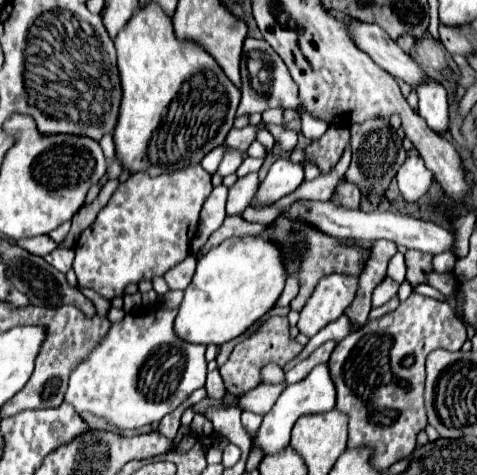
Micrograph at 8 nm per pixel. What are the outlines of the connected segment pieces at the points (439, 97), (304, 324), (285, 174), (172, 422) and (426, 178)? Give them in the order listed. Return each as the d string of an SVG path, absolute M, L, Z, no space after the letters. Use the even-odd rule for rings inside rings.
M426 78L424 84L416 86L416 94L418 94L418 114L426 120L426 124L434 132L444 134L448 130L446 88L438 80Z
M348 274L324 276L324 280L320 280L320 284L314 288L312 296L308 298L306 306L300 312L298 320L300 334L314 336L326 324L338 320L354 300L356 288L358 288L356 276Z
M276 160L268 172L268 176L258 184L254 198L250 200L250 206L254 210L262 210L268 204L280 200L282 196L294 192L304 180L304 170L298 164L292 164L290 160Z
M166 415L158 425L157 430L166 438L173 441L176 437L176 434L181 426L180 416L179 415ZM176 417L176 419L174 419Z
M408 154L406 162L400 166L398 174L398 188L407 202L416 202L428 194L432 186L432 172L420 160L420 154Z

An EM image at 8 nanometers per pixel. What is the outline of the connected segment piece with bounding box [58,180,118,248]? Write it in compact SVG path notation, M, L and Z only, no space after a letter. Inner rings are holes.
M108 180L108 182L104 184L104 188L100 190L98 198L96 198L92 204L82 206L82 208L76 212L76 216L72 218L72 228L70 228L68 236L64 238L64 242L58 244L60 248L68 248L68 246L72 248L72 246L78 242L78 236L96 220L98 212L106 206L106 202L110 200L110 196L112 196L112 192L116 190L116 186L118 186L118 180Z

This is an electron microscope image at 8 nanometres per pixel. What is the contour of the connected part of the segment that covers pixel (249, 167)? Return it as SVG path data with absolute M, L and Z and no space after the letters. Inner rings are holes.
M246 157L243 163L240 165L236 174L238 177L244 177L246 174L252 171L259 171L263 164L263 159L254 159L251 157Z

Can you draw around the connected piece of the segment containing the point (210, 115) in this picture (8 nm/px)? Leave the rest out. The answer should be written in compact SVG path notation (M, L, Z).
M146 4L142 8L136 10L136 14L132 16L132 20L118 32L116 40L114 40L114 46L116 46L116 52L118 52L118 72L120 72L120 82L122 82L122 102L120 102L120 116L118 116L118 122L116 122L116 128L112 132L114 136L114 148L116 148L116 160L122 162L122 168L128 170L130 174L136 174L136 172L152 172L152 176L160 176L160 174L168 174L168 172L176 172L176 170L182 170L186 166L192 166L192 164L200 164L200 160L216 146L222 146L232 124L234 124L234 116L236 116L236 110L238 110L238 104L240 104L240 90L226 78L226 74L220 70L220 66L216 64L216 60L204 52L202 46L198 44L192 44L192 42L180 42L176 40L174 32L172 32L172 20L162 12L160 6L156 4Z

